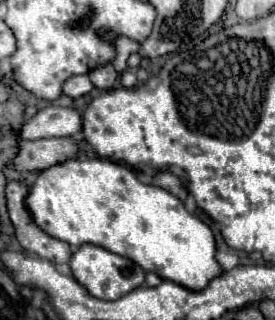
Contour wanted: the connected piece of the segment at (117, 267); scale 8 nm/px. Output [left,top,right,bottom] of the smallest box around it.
[70,244,144,300]

